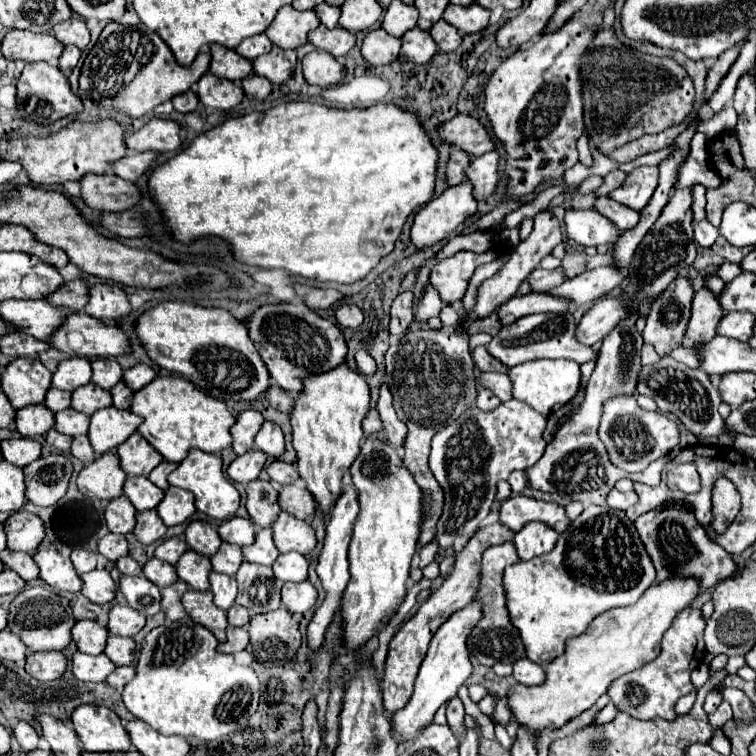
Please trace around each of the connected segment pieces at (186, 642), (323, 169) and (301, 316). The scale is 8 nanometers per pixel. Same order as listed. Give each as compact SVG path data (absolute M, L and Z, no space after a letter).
M185 616L179 622L169 622L153 628L143 642L135 678L123 688L125 708L139 720L147 722L153 730L165 736L185 736L199 740L217 740L223 738L241 726L245 726L251 714L257 710L259 702L259 680L253 668L239 666L233 656L219 654L215 636Z
M297 100L297 102L277 104L269 108L267 112L251 112L239 118L231 118L211 128L209 132L197 136L189 144L189 148L185 148L181 154L177 154L175 158L157 166L151 172L149 188L151 188L151 196L155 204L163 210L167 228L183 244L191 244L201 236L217 236L217 238L227 240L233 248L235 258L245 264L259 266L259 268L283 268L303 278L319 280L319 282L351 284L351 282L361 280L371 268L377 266L377 262L383 256L387 256L393 250L407 216L433 198L437 160L439 160L439 152L431 136L425 132L423 124L415 116L415 112L403 110L397 104L375 104L369 108L345 110L345 108L329 108L329 106L307 102L307 100Z
M277 304L263 306L253 312L249 322L249 336L261 352L263 362L271 374L271 380L287 392L303 392L303 380L313 374L329 372L345 364L347 358L347 342L339 326L327 318L321 318L315 310L307 308L307 304Z

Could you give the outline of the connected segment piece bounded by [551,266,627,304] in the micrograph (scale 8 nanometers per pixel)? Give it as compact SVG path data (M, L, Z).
M603 266L589 272L583 272L581 276L567 278L559 288L551 290L551 294L559 298L567 298L575 304L595 304L599 298L621 286L621 282L627 278L627 272L623 268L615 266Z

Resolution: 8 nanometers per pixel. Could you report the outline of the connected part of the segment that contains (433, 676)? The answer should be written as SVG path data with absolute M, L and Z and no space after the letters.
M473 598L471 604L467 604L467 608L461 608L461 612L455 612L435 632L431 646L429 646L429 652L427 652L421 668L419 668L419 676L415 680L415 692L413 692L411 700L407 702L407 706L403 710L397 710L391 718L393 738L399 744L411 742L421 728L431 724L437 708L443 706L449 698L453 698L457 694L459 686L471 676L473 666L471 666L469 648L467 648L467 636L471 634L471 628L475 628L475 624L479 624L481 618L483 618L483 606L479 604L477 598Z

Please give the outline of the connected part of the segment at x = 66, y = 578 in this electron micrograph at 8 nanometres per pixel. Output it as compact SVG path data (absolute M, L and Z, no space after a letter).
M37 550L33 554L33 560L41 568L41 578L57 588L57 590L67 590L67 592L79 592L81 590L81 578L75 572L73 564L69 558L61 556L57 550Z

